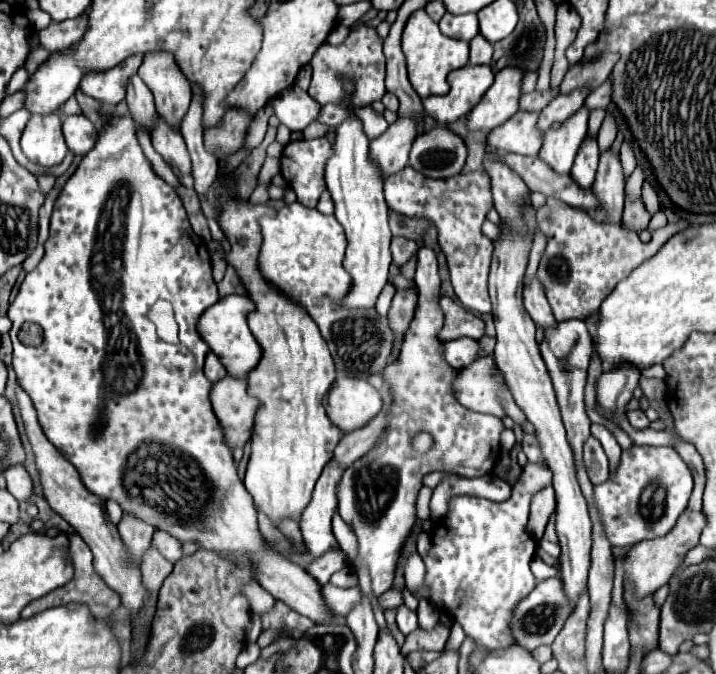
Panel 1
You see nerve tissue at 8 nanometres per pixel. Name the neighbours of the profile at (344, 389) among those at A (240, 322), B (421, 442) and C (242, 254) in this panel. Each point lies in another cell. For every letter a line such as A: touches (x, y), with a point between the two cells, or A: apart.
A: apart
B: apart
C: touches (326, 408)

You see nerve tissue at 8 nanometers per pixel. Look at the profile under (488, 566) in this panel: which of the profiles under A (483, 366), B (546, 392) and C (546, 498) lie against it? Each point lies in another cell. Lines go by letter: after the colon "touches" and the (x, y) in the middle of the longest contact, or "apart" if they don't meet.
A: apart
B: touches (550, 471)
C: touches (529, 509)

